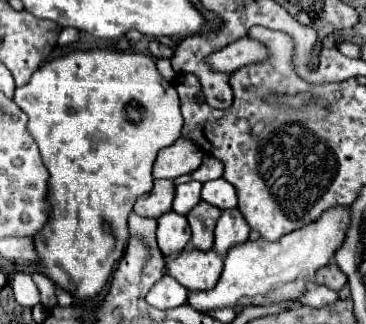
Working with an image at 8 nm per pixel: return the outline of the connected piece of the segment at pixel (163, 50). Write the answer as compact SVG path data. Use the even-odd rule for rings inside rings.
M151 41L151 43L149 43L149 51L151 51L151 55L157 57L157 59L159 59L159 57L167 57L167 59L169 59L169 57L173 55L173 51L171 51L167 45L163 45L161 41Z

